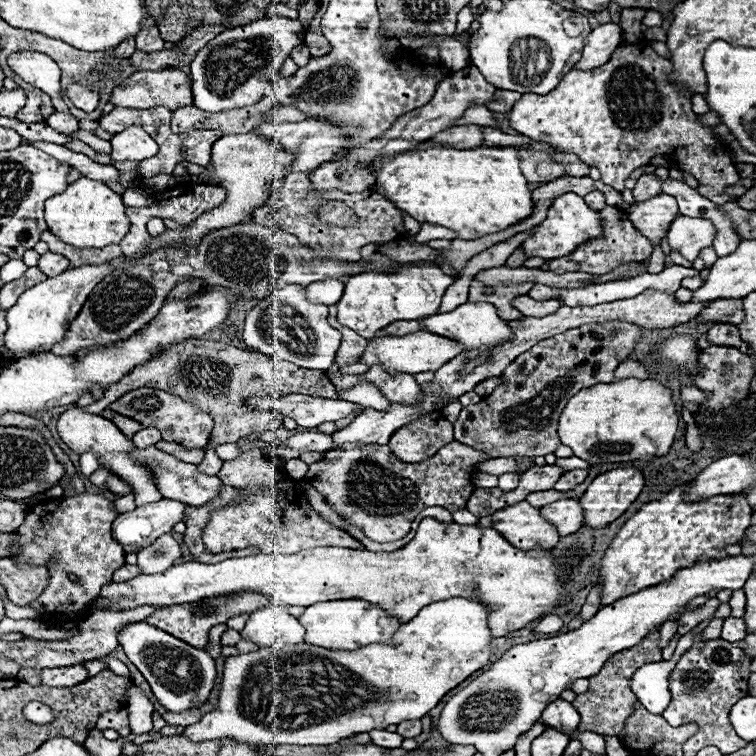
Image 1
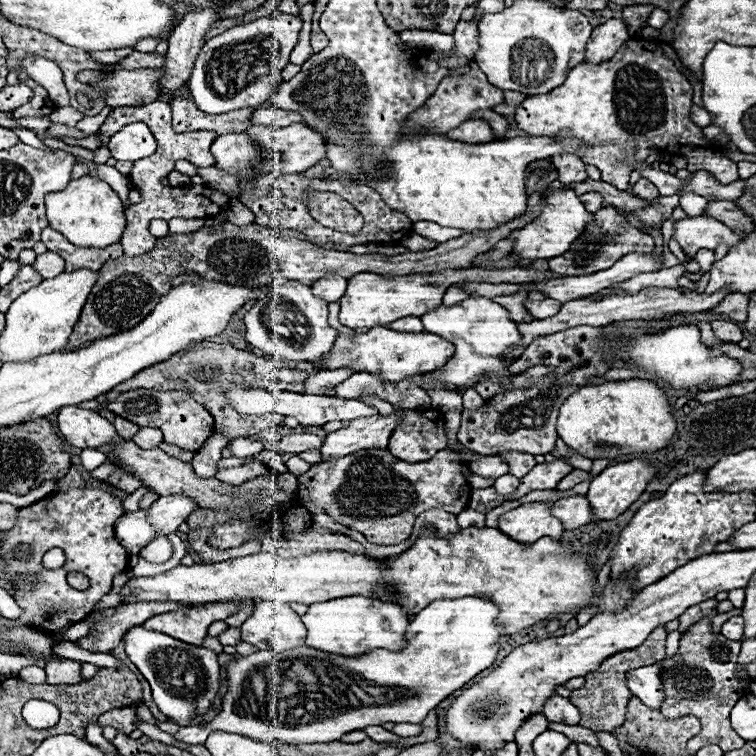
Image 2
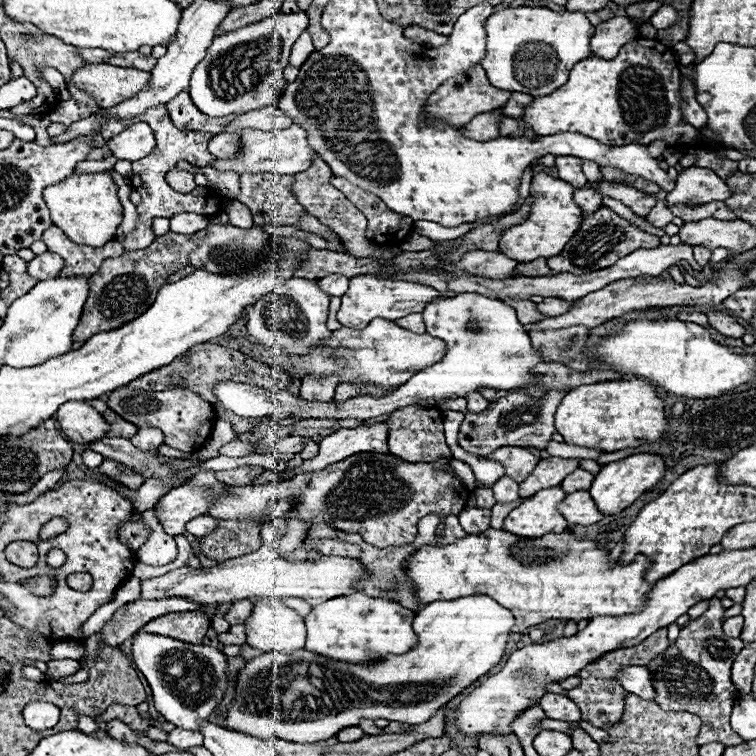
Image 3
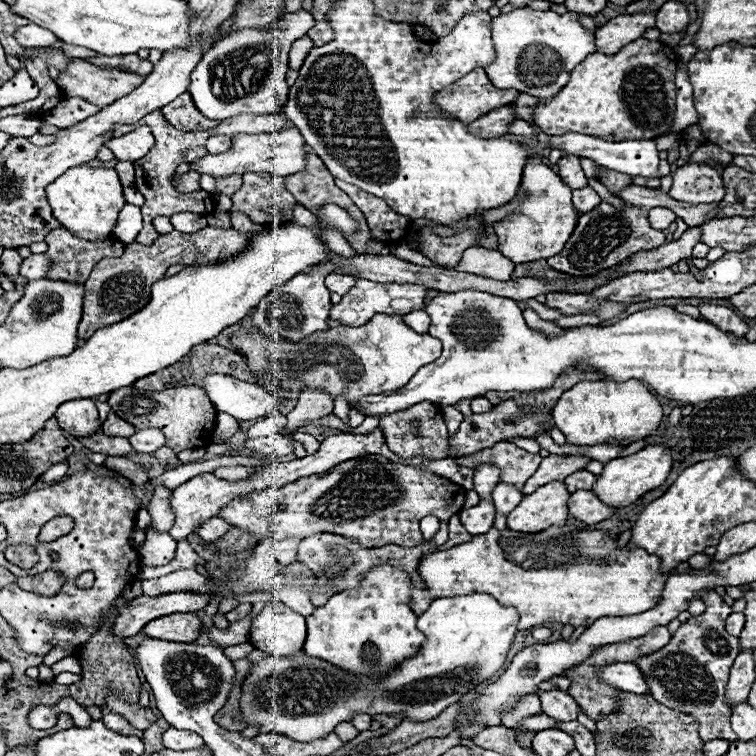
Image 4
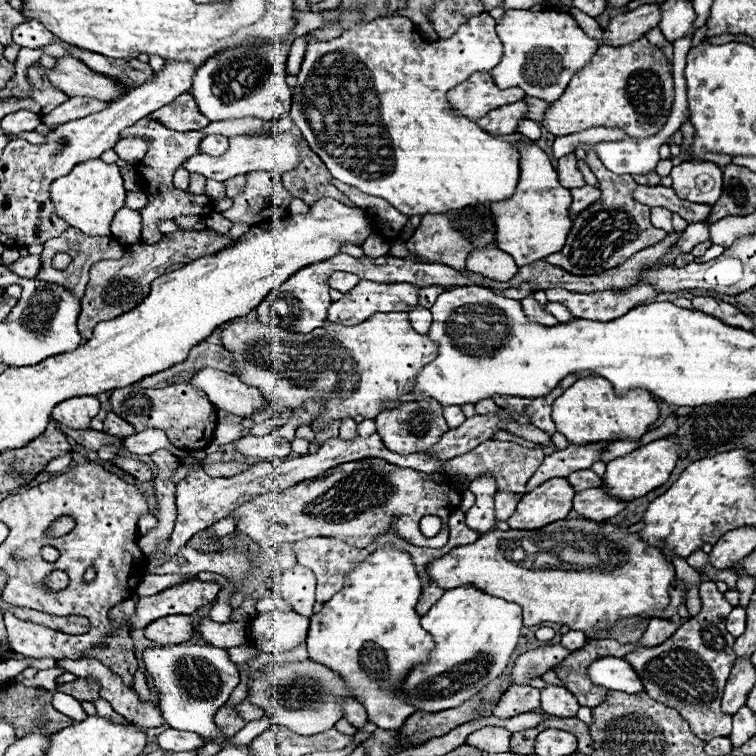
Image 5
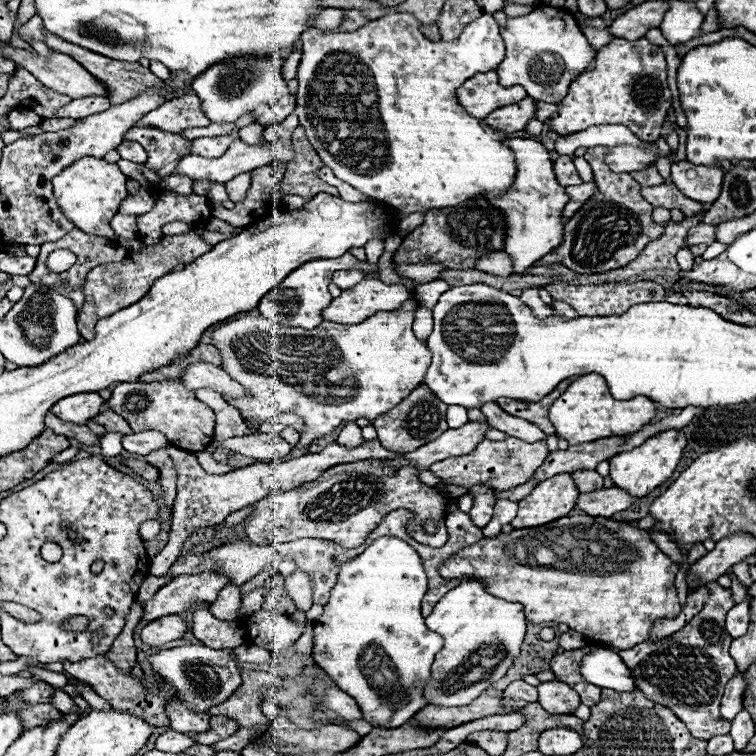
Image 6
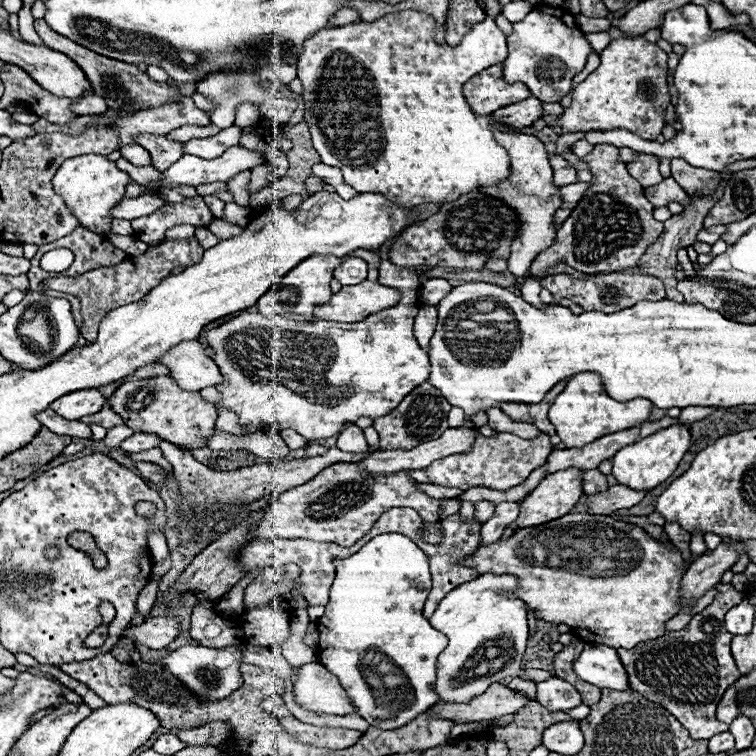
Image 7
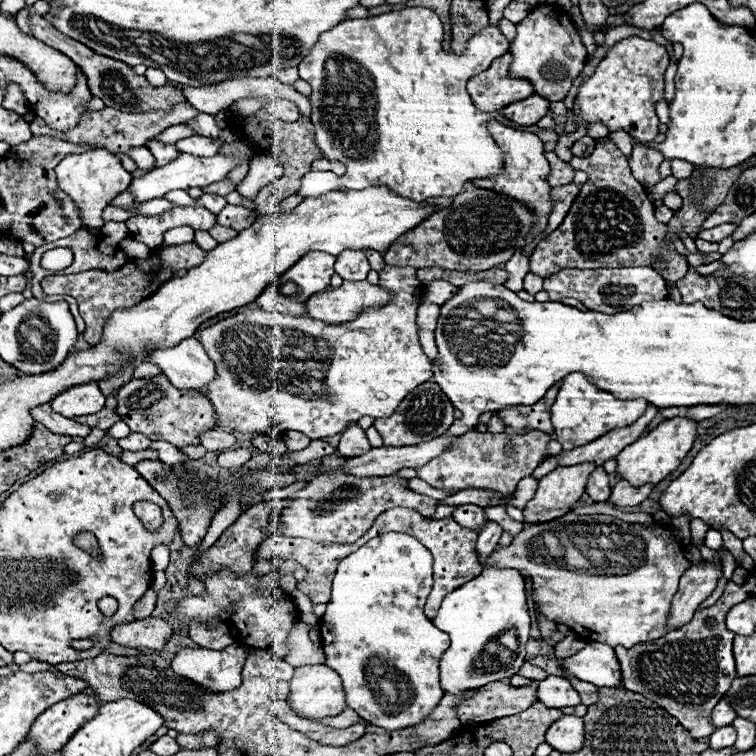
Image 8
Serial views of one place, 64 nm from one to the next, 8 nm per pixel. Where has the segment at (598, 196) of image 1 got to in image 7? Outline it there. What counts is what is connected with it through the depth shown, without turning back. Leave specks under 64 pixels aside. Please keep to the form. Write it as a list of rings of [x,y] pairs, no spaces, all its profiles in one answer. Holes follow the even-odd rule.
[[[576,182],[576,184],[568,184],[560,188],[560,196],[562,196],[562,204],[554,214],[554,226],[560,228],[562,222],[568,218],[568,214],[572,212],[572,206],[576,206],[576,202],[584,196],[584,190],[588,188],[586,182]]]

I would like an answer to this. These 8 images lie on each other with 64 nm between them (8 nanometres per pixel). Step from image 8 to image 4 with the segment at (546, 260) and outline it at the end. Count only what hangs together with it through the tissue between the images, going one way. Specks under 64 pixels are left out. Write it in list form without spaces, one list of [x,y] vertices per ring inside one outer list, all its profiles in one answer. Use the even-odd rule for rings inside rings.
[[[598,166],[598,178],[600,182],[608,188],[610,194],[618,194],[620,190],[624,190],[626,186],[632,186],[632,178],[628,174],[620,174],[620,172],[612,172],[606,170],[602,166]],[[600,202],[594,210],[580,214],[578,224],[566,242],[564,250],[552,258],[548,258],[550,266],[556,266],[556,270],[566,272],[570,276],[594,276],[600,270],[608,270],[612,266],[618,266],[632,254],[640,250],[652,250],[666,242],[666,234],[662,230],[654,230],[648,222],[648,212],[624,204],[622,210],[616,210],[608,202]]]

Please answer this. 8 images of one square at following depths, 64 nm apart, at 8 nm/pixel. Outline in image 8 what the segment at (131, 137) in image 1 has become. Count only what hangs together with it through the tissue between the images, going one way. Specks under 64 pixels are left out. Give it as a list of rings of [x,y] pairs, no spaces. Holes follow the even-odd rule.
[[[140,146],[140,148],[136,148],[136,150],[128,150],[126,152],[136,164],[138,164],[138,168],[142,168],[142,170],[150,170],[152,166],[154,166],[154,156],[152,156],[152,152],[148,150],[148,148],[144,148],[144,146]]]

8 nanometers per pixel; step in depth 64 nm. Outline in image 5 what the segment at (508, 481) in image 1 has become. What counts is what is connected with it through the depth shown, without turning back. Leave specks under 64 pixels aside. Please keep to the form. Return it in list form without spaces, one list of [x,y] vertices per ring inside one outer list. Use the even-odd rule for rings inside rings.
[[[498,490],[496,492],[496,522],[506,522],[514,512],[516,512],[516,504],[518,498],[514,496],[514,492],[506,492],[506,490]]]

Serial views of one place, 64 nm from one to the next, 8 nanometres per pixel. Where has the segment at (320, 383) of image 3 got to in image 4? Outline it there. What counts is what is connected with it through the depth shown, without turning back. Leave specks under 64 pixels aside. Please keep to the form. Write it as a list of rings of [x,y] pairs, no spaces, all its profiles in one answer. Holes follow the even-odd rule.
[[[308,390],[300,396],[298,404],[294,406],[294,410],[286,416],[288,424],[282,430],[286,436],[292,436],[300,426],[312,422],[312,420],[320,420],[324,416],[332,414],[332,398],[326,392],[320,390]]]

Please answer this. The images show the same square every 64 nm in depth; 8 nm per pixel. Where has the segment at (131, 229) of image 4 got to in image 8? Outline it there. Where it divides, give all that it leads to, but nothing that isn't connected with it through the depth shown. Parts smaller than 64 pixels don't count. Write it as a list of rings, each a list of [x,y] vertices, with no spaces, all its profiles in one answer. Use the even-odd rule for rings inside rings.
[[[106,222],[100,230],[102,234],[102,240],[108,244],[108,246],[118,246],[120,240],[128,238],[128,228],[124,222]]]

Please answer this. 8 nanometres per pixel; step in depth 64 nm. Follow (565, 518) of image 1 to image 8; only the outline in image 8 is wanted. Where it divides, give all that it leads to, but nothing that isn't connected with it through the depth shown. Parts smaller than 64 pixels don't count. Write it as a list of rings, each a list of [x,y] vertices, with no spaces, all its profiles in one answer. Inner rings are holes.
[[[626,480],[616,482],[616,486],[612,488],[612,496],[610,502],[618,504],[618,506],[636,506],[640,502],[644,502],[644,498],[650,496],[654,484],[644,484],[644,486],[632,486]]]

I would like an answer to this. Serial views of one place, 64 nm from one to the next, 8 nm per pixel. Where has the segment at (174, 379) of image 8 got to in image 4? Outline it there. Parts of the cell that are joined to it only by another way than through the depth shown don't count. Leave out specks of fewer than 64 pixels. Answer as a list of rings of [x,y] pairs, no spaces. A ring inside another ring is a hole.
[[[208,374],[202,378],[202,386],[218,412],[232,414],[240,422],[256,420],[272,412],[280,401],[280,398],[268,394],[264,388],[226,374]]]

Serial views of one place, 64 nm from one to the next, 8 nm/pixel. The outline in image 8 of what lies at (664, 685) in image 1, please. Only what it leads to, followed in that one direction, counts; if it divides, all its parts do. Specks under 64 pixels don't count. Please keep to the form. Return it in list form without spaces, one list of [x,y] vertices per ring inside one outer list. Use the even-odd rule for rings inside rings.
[[[588,644],[576,654],[562,660],[566,672],[576,676],[578,680],[590,682],[598,688],[620,686],[620,664],[616,662],[612,646],[606,644]]]

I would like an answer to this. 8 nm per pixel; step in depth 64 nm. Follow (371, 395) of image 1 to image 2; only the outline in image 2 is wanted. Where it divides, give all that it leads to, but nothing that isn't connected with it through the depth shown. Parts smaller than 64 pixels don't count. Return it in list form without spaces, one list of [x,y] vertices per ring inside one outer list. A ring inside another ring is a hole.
[[[360,396],[360,398],[357,399],[365,401],[366,403],[378,408],[378,410],[380,410],[380,416],[390,416],[390,414],[394,412],[394,406],[392,406],[392,404],[380,400],[380,398],[376,396]]]

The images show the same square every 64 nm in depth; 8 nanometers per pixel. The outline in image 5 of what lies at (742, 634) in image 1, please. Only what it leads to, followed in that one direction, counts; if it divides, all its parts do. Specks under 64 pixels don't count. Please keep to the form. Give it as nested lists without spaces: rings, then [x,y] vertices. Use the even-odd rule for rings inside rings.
[[[734,606],[734,610],[728,614],[728,620],[726,620],[726,628],[732,636],[740,636],[744,634],[746,630],[746,608],[742,606]]]

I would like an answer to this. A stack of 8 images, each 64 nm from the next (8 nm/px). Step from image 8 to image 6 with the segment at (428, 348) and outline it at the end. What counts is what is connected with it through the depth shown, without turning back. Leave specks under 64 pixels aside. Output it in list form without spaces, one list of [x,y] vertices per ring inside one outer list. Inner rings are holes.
[[[418,308],[416,310],[416,318],[414,318],[414,334],[416,334],[416,338],[420,338],[422,342],[430,336],[430,332],[432,332],[432,326],[434,322],[432,322],[432,310],[428,310],[428,308]]]

